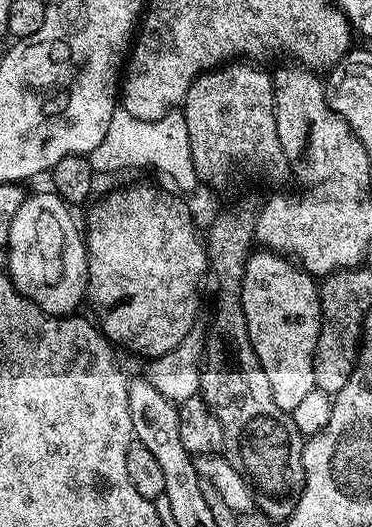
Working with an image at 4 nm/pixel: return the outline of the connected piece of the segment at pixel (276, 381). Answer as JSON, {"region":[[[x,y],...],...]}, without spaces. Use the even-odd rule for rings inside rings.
{"region":[[[260,259],[249,266],[246,276],[241,280],[240,304],[246,316],[246,334],[258,356],[264,375],[268,375],[268,383],[272,383],[272,399],[276,407],[293,414],[296,407],[314,388],[314,352],[316,339],[322,326],[322,299],[315,278],[308,273],[290,269],[268,259]]]}

